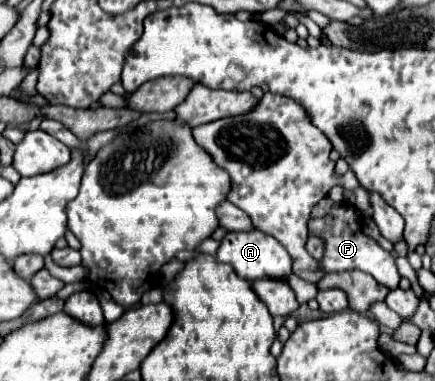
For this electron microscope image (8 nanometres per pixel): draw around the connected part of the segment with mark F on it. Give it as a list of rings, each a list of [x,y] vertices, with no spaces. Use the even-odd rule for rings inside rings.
[[[344,202],[334,204],[328,216],[318,218],[318,220],[310,220],[308,228],[310,228],[312,234],[324,238],[326,250],[324,250],[324,258],[320,260],[320,264],[324,264],[326,272],[362,270],[362,272],[372,274],[380,284],[384,284],[388,288],[398,288],[400,274],[398,274],[398,268],[394,264],[392,254],[386,252],[376,240],[362,234],[362,218],[358,216],[356,208],[352,208]]]

